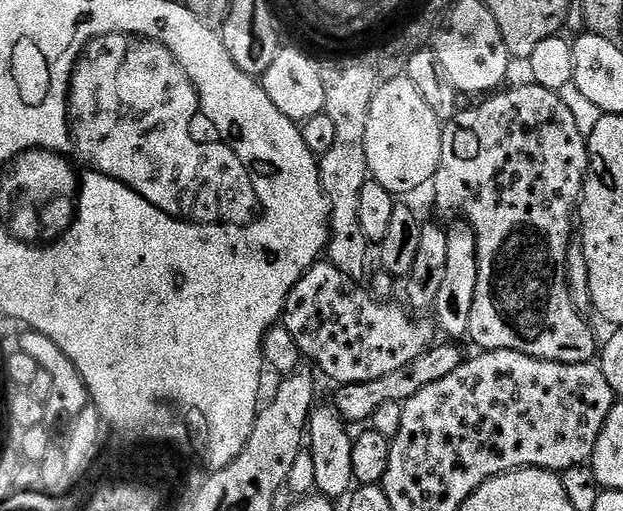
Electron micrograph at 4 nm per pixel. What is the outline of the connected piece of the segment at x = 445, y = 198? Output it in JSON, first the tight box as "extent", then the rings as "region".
{"extent":[433,83,597,365],"region":[[[534,83],[519,85],[516,89],[504,88],[494,95],[488,96],[480,105],[472,109],[460,108],[453,120],[443,126],[443,142],[441,143],[441,163],[435,172],[433,190],[435,189],[435,205],[441,212],[447,213],[456,209],[462,215],[477,239],[477,255],[479,270],[477,271],[477,295],[473,295],[473,315],[469,315],[469,331],[467,337],[476,345],[476,350],[517,351],[526,357],[535,357],[539,361],[556,361],[562,365],[585,365],[596,356],[597,341],[591,334],[589,326],[583,322],[581,314],[575,310],[575,301],[571,298],[571,285],[567,282],[567,248],[573,241],[573,218],[583,192],[583,179],[587,176],[587,138],[583,137],[572,112],[559,98],[558,92],[546,89]]]}

